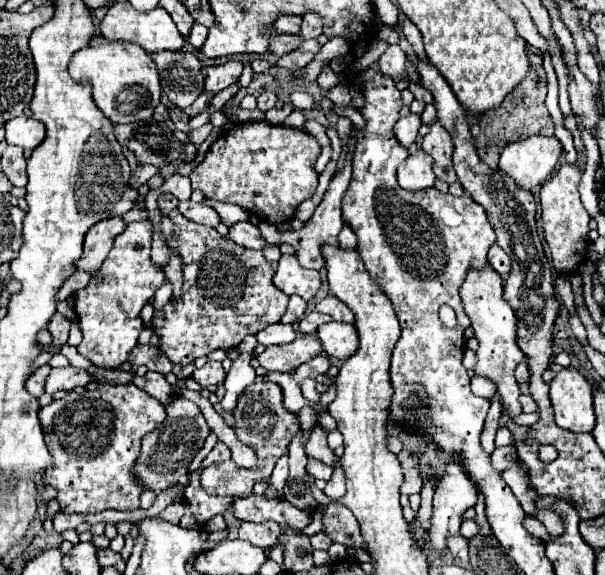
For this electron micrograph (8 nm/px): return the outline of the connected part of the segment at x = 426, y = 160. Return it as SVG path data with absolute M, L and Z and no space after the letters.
M419 149L417 153L409 155L397 169L397 179L403 189L409 191L419 191L419 189L429 189L435 183L435 173L433 173L433 159Z

